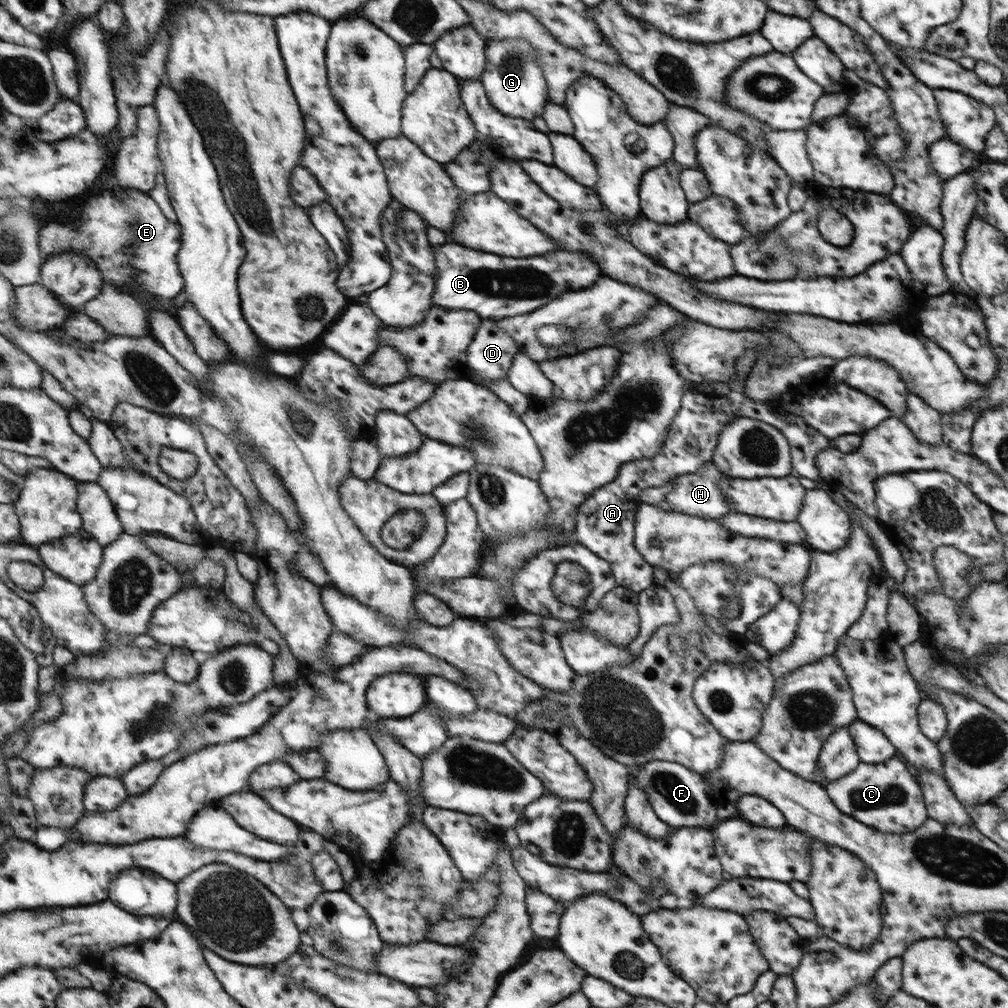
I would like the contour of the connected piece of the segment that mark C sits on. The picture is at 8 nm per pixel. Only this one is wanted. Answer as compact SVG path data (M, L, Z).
M896 757L878 764L861 762L856 770L826 784L825 788L843 813L866 822L880 832L909 833L924 826L925 820L929 818L920 782L914 779L906 764Z

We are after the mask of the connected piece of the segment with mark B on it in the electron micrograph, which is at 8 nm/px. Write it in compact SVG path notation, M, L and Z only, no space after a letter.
M448 242L433 251L437 265L433 304L449 309L466 308L480 318L525 315L544 307L562 292L591 287L602 276L600 264L585 252L556 250L544 255L514 258Z

